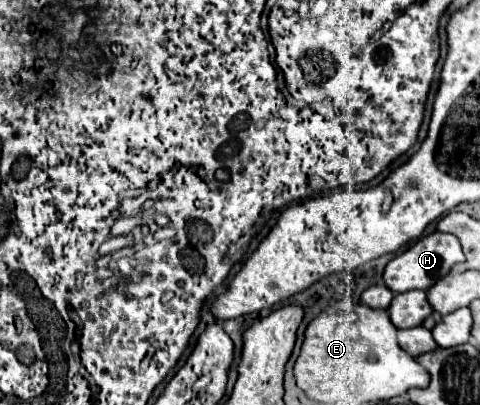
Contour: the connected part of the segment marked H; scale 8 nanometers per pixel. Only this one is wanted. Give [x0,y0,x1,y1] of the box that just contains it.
[383,231,463,293]

